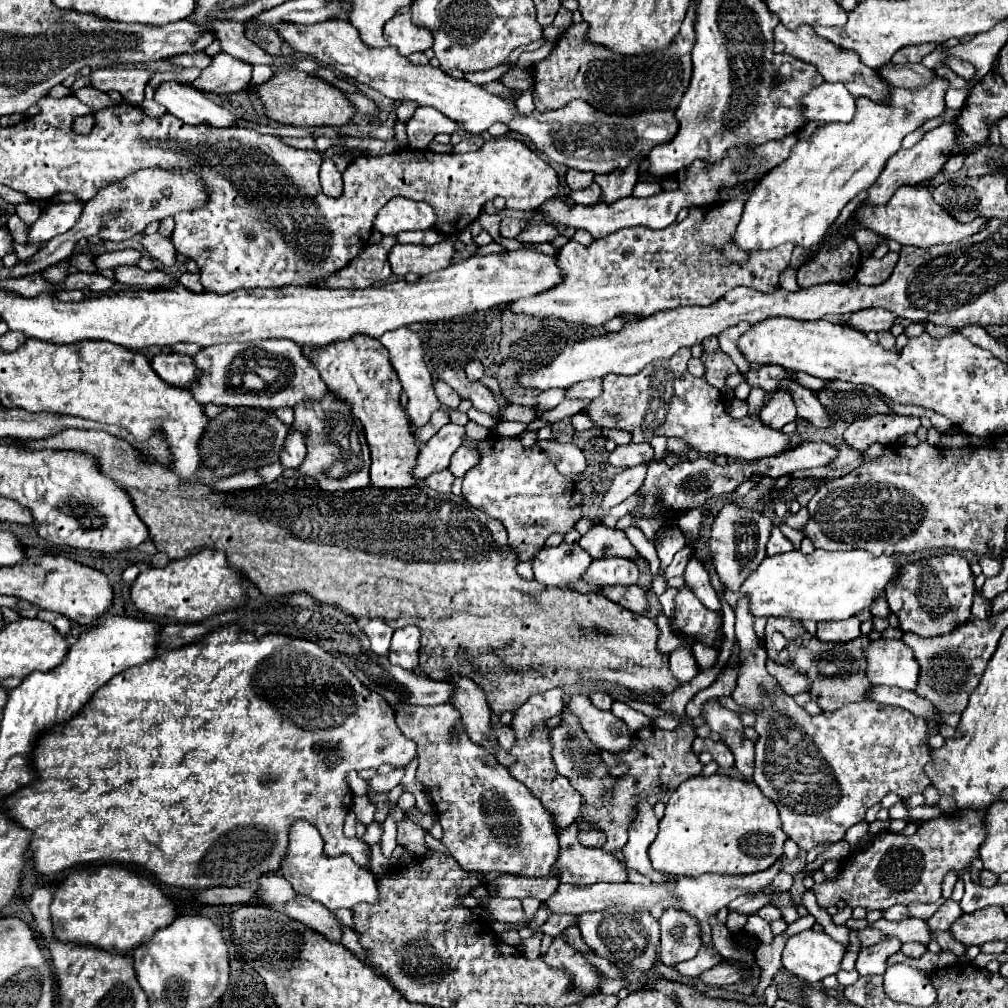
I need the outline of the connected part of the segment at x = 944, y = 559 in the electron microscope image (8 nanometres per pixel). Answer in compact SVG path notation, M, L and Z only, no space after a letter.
M950 552L902 566L902 572L898 572L898 580L894 580L890 588L886 588L884 598L890 612L898 616L900 628L904 632L914 632L928 638L948 634L956 626L966 622L970 618L974 592L974 574L968 560L960 552Z

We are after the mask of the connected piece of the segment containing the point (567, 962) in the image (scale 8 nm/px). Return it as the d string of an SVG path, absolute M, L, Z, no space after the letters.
M562 936L554 938L552 946L546 950L542 960L552 968L568 970L574 976L574 992L584 992L586 996L600 992L598 970L586 960L586 956L582 956L580 952L570 948L562 940Z

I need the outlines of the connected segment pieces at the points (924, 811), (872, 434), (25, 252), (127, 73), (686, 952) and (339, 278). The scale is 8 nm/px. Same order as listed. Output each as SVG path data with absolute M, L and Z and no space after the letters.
M902 800L903 805L908 811L908 814L913 819L923 819L925 821L930 819L938 818L943 814L943 811L938 807L930 807L930 806L918 806L912 807L910 806L906 800Z
M872 414L862 416L852 422L846 432L844 440L850 448L864 452L870 444L892 444L902 434L916 434L920 428L920 418L912 416L898 416L898 414Z
M14 241L14 250L16 252L19 262L25 262L27 259L30 259L34 254L36 254L39 249L42 249L46 243L40 243L30 246L29 244L22 245Z
M116 66L116 68L96 68L92 70L92 86L96 86L102 92L116 90L120 92L128 102L140 106L144 100L144 88L152 80L156 72L154 70L142 70L142 68L126 68L126 66Z
M666 908L666 912L660 918L660 926L662 944L658 958L662 964L674 966L696 956L696 952L702 946L702 940L698 934L698 922L690 914Z
M384 236L378 244L368 244L346 268L322 280L322 286L346 288L346 282L354 282L354 288L366 288L366 286L374 286L374 284L390 280L392 270L386 256L392 244L396 244L394 236Z

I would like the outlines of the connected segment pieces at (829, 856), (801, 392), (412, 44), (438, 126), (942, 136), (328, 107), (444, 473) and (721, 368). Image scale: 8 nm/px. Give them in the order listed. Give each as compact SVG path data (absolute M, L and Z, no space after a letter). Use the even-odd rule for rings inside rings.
M844 840L837 842L829 847L827 847L823 853L817 856L817 858L811 862L807 863L803 869L804 873L811 872L818 868L829 860L842 861L850 855L850 844Z
M782 380L780 386L790 390L794 404L796 404L796 410L798 410L798 418L812 422L816 428L828 428L830 426L832 416L820 404L816 392L804 388L804 386L800 386L798 382L792 382L792 380Z
M410 12L396 14L384 26L384 38L398 48L402 56L410 56L412 52L424 52L432 48L432 34L422 26L414 26L410 20Z
M416 108L414 116L406 122L406 132L408 132L408 144L412 150L426 150L432 138L440 132L452 134L460 128L458 122L448 120L442 112L434 108Z
M946 122L946 124L940 124L938 128L930 130L930 132L928 132L916 146L912 146L910 150L900 150L900 152L896 152L896 154L888 160L888 164L886 164L886 168L882 170L880 178L868 188L868 196L866 196L866 200L864 200L862 204L870 204L870 206L886 204L886 202L894 196L894 192L896 192L898 188L902 188L902 186L914 186L914 184L922 182L922 180L932 178L934 174L938 174L938 172L942 170L942 166L946 164L946 156L948 156L950 146L954 146L954 142L956 142L956 132L954 132L954 128L956 128L956 124L948 124L948 122Z
M282 70L272 74L268 82L262 86L250 86L260 98L260 88L262 88L262 106L266 110L266 116L274 122L280 124L290 124L290 126L344 126L350 122L354 116L356 108L346 100L346 94L332 84L314 78L306 72L296 72L296 70Z
M440 470L440 472L430 474L424 482L426 482L428 488L432 488L436 492L450 492L452 482L454 482L454 476L450 476L448 470Z
M710 336L702 342L702 362L706 364L706 378L708 382L722 390L724 388L724 380L728 374L736 372L736 364L732 362L732 358L728 354L724 354L718 346L718 338L716 336ZM718 350L718 352L716 352Z

